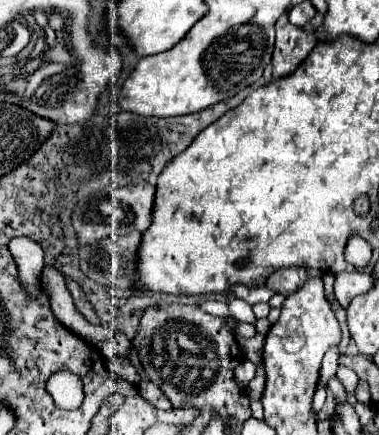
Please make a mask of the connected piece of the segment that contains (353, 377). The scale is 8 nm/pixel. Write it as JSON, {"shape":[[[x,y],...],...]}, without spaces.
{"shape":[[[340,365],[340,369],[338,369],[338,375],[336,375],[336,377],[342,381],[342,385],[346,387],[346,391],[348,391],[350,395],[354,395],[354,393],[356,393],[358,375],[356,375],[352,369],[348,369],[348,367],[342,367],[342,365]]]}

